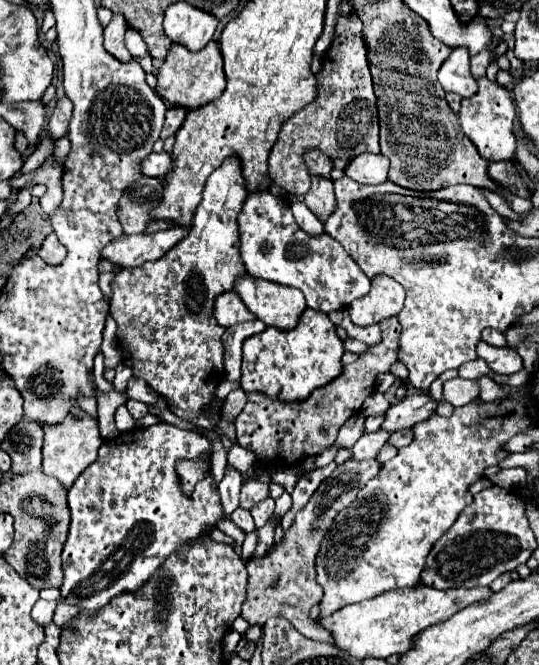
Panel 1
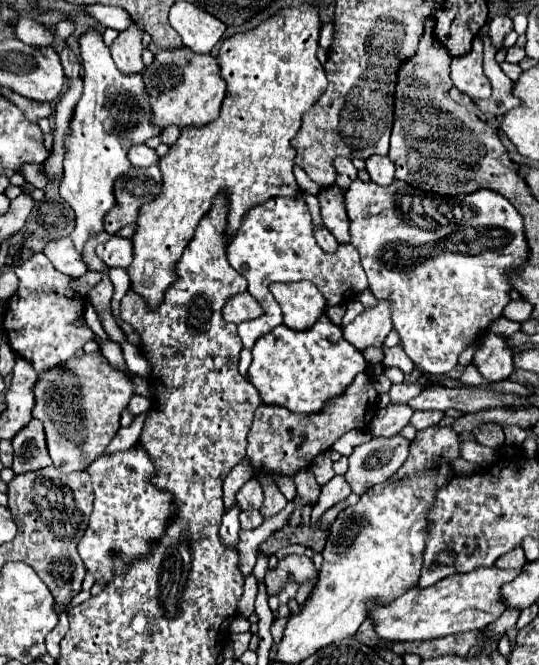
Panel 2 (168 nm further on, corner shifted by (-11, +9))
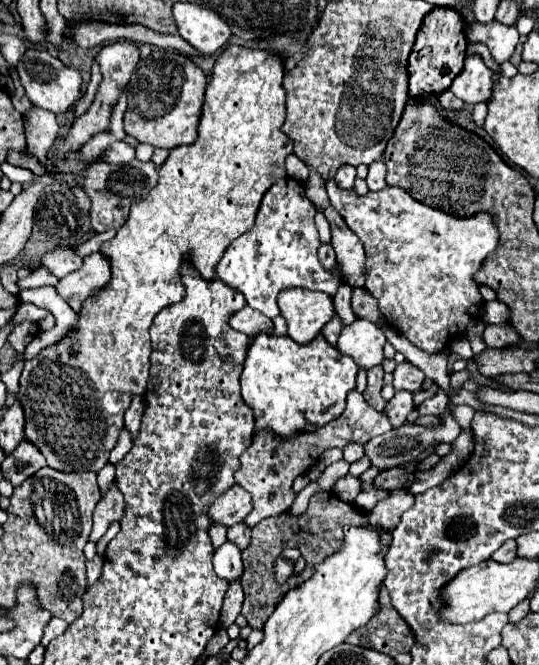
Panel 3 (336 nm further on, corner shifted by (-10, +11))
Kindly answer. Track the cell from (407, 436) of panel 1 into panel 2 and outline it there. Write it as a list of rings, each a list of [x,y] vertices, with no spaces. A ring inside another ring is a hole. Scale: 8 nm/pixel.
[[[415,412],[411,416],[411,424],[417,428],[417,430],[423,430],[423,428],[429,428],[429,426],[435,426],[439,424],[443,418],[443,412]]]

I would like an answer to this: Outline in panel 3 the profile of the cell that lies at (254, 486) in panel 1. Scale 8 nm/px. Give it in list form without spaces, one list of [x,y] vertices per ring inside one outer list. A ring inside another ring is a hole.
[[[234,484],[232,488],[228,488],[228,492],[220,496],[220,500],[216,500],[210,506],[210,520],[214,520],[212,526],[222,524],[230,528],[232,524],[242,522],[250,510],[252,510],[250,494],[238,484]]]

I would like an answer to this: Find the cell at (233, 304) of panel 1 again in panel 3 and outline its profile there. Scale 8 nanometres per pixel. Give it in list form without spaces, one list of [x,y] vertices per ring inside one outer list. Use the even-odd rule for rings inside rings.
[[[244,306],[240,312],[236,312],[230,318],[230,326],[238,332],[244,332],[246,336],[256,336],[256,334],[272,334],[272,320],[266,318],[264,314],[260,314],[258,310],[250,310],[248,306]]]

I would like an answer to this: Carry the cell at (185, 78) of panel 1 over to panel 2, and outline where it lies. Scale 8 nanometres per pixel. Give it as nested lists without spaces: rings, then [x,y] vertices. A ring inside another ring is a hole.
[[[177,48],[177,50],[161,50],[155,56],[153,72],[151,66],[143,70],[147,90],[151,94],[151,108],[155,116],[155,124],[165,126],[203,126],[219,116],[219,108],[227,94],[225,80],[219,70],[219,62],[211,54],[195,54],[193,50]]]

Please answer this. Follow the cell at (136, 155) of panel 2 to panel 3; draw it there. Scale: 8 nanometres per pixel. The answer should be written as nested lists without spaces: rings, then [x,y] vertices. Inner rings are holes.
[[[114,142],[106,150],[106,156],[102,156],[102,160],[110,162],[110,164],[126,164],[126,162],[134,160],[134,148],[124,142]]]

